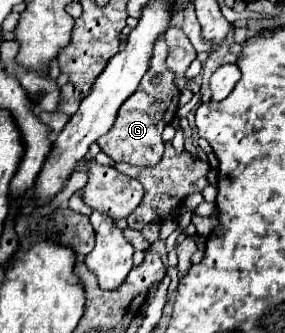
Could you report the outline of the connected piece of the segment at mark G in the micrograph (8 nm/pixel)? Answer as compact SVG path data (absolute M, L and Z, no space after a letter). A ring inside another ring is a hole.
M159 37L153 45L153 61L151 61L147 73L143 75L139 89L121 105L113 129L107 135L97 139L97 145L101 147L101 151L107 153L117 163L125 161L131 165L147 167L147 165L159 163L163 157L165 143L161 139L161 133L175 119L175 115L177 115L175 111L179 107L179 95L181 95L173 83L175 75L173 75L173 71L167 69L165 59L167 59L167 43L163 37ZM155 75L161 75L161 81L157 85L153 85Z

